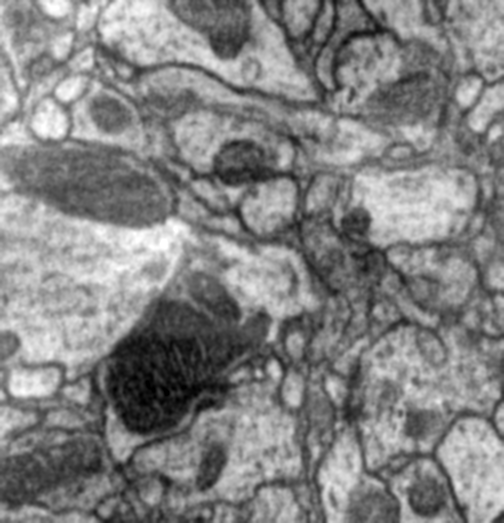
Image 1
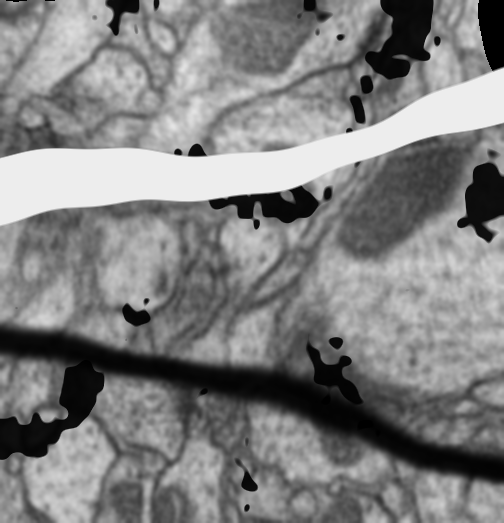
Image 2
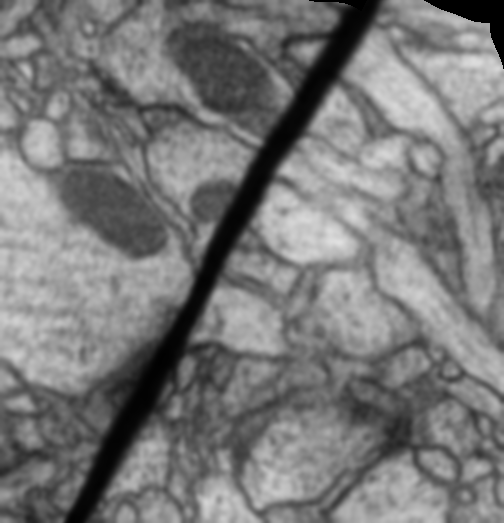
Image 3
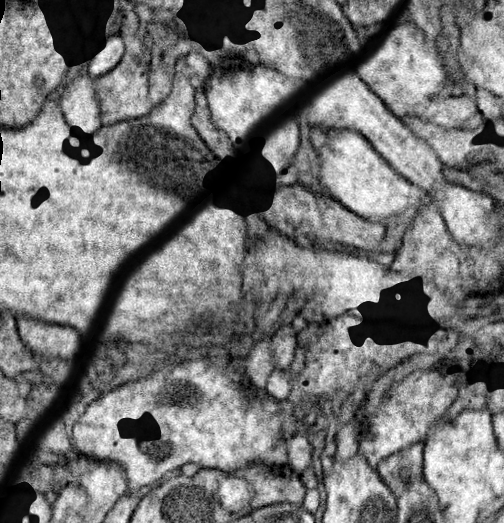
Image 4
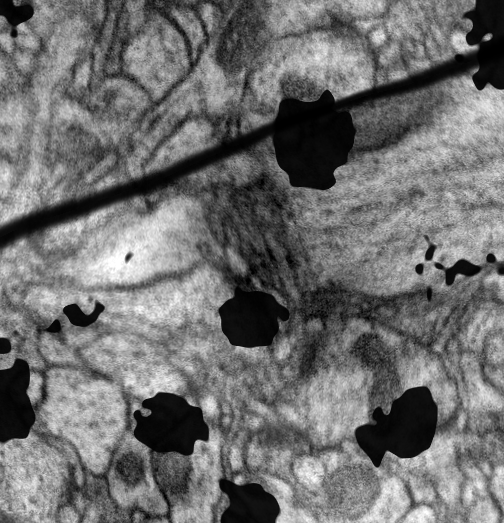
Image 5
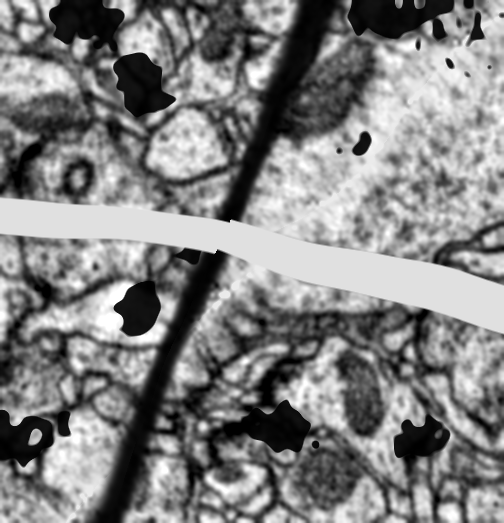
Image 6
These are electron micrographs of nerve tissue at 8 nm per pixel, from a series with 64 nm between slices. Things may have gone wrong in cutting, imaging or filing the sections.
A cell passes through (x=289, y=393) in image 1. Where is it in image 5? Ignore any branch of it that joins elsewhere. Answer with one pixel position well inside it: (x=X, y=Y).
(x=286, y=344)

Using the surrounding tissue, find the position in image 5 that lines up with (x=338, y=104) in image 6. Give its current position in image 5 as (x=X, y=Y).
(x=398, y=123)

